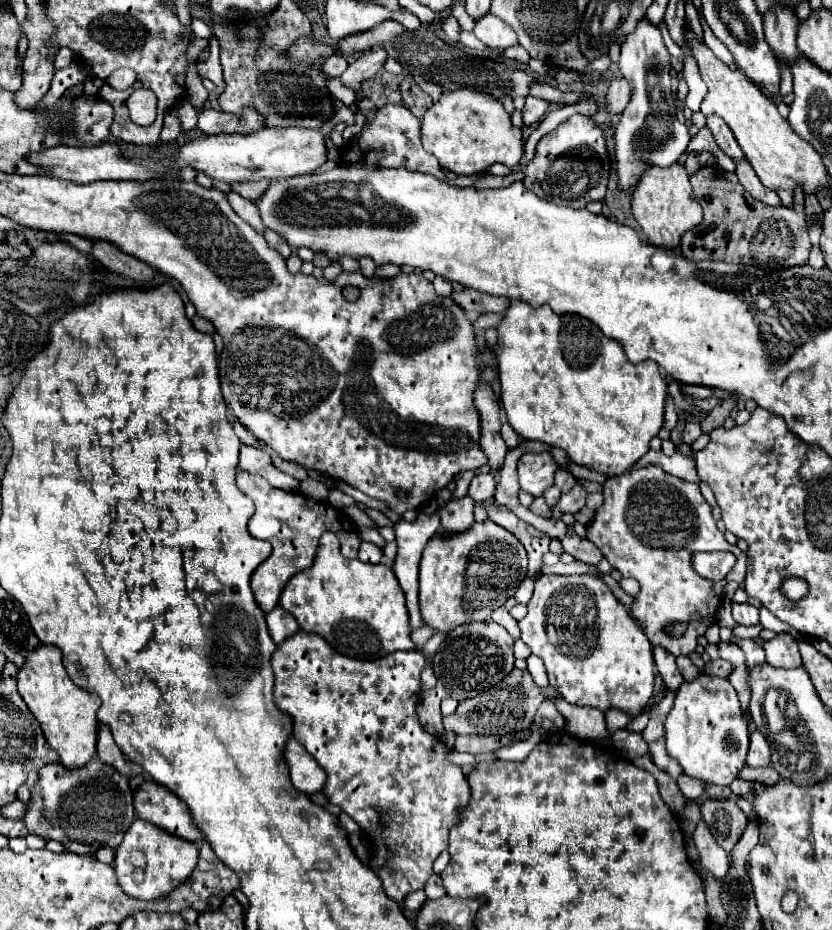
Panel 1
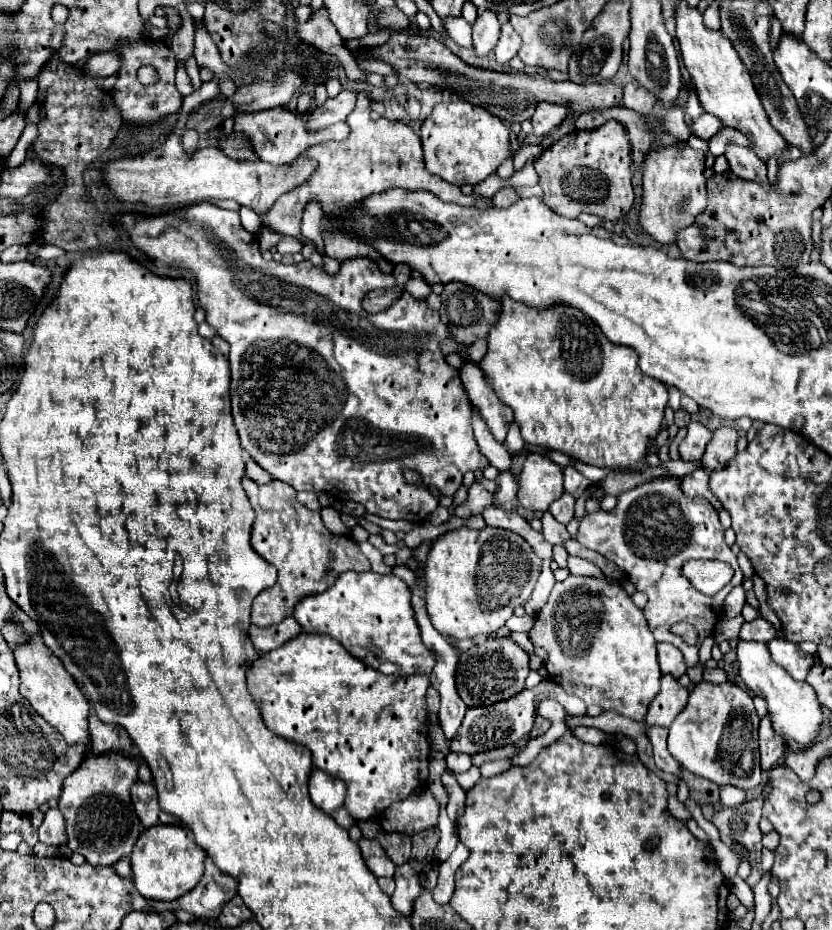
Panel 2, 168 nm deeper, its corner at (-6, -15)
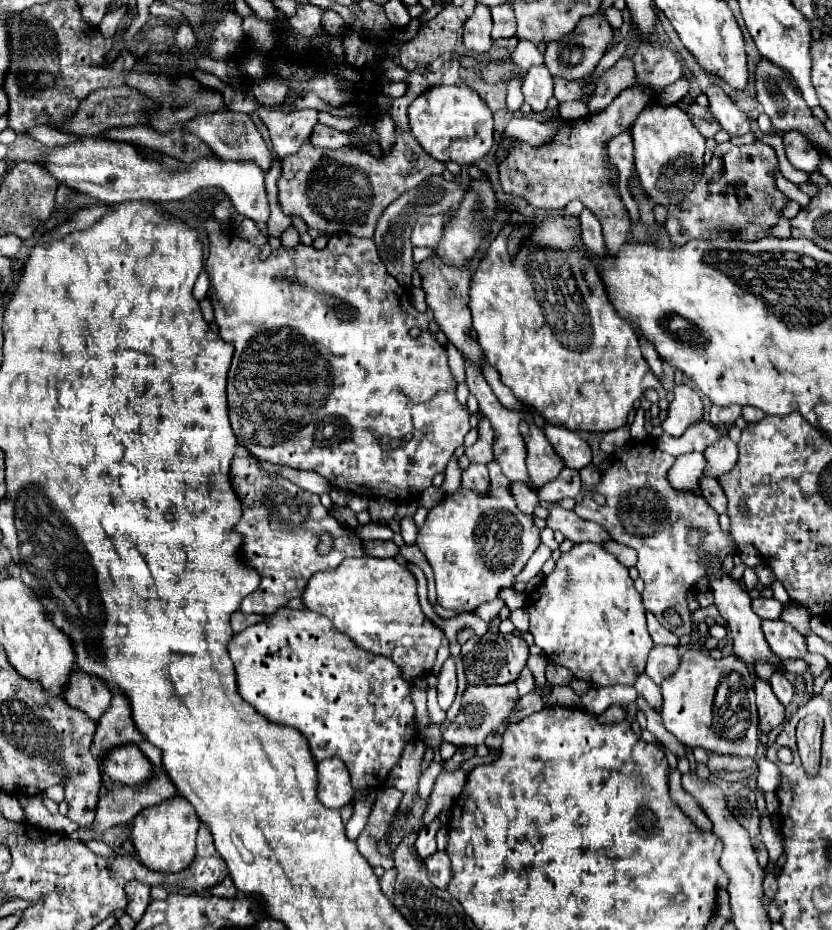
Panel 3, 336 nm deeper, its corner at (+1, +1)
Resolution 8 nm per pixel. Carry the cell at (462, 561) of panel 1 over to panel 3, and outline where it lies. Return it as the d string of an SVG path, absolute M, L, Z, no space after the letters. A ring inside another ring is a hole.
M491 462L487 464L487 468L491 476L493 494L479 498L475 492L459 488L455 494L445 496L445 500L439 506L429 510L429 516L417 534L417 546L429 560L435 574L437 604L443 606L445 610L455 610L457 614L463 612L473 614L481 604L499 598L499 592L503 588L513 586L515 576L523 570L529 556L541 544L539 530L533 526L533 518L517 510L515 500L509 494L509 480L499 472L499 464Z

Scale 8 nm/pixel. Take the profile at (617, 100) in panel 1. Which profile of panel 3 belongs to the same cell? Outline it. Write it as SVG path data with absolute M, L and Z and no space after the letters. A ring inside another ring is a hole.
M641 44L633 56L637 86L647 90L663 90L683 76L683 62L675 52L653 44Z

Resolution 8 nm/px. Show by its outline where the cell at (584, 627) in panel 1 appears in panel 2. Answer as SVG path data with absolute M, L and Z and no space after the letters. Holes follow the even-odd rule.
M568 576L564 582L558 582L554 584L552 588L552 594L548 598L548 604L538 612L536 616L536 622L530 630L530 640L534 642L534 646L540 646L548 652L548 674L554 682L558 682L568 694L574 694L578 698L582 698L588 706L590 704L596 704L600 706L602 710L614 710L626 718L632 718L632 720L644 720L646 712L648 712L648 706L650 706L650 700L654 700L654 696L658 694L658 688L660 688L660 668L658 668L658 658L656 658L656 640L646 624L646 618L644 618L644 612L632 602L632 598L626 594L626 590L618 584L618 582L612 582L608 578L592 578L592 576Z

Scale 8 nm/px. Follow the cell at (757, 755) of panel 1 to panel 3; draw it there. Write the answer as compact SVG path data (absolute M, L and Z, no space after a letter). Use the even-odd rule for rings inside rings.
M755 680L755 694L757 694L757 708L759 708L759 728L763 740L767 740L767 734L777 728L785 718L783 704L775 698L771 692L769 682Z

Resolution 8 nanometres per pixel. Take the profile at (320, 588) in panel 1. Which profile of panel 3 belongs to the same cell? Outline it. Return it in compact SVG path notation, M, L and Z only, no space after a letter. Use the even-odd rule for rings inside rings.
M371 556L347 558L335 570L317 572L309 580L301 600L305 608L327 616L337 628L341 628L347 636L351 636L361 648L373 654L391 658L401 668L405 680L425 678L431 672L439 646L447 644L447 638L443 636L443 632L421 612L421 606L417 600L415 576L393 558L371 558Z

